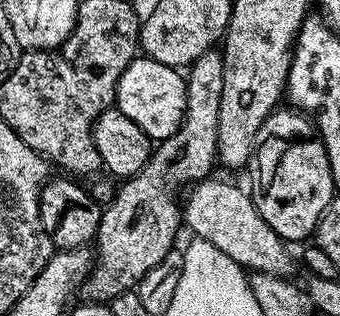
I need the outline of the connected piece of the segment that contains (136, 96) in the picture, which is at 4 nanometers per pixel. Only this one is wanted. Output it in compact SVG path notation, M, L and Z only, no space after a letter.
M143 54L137 55L130 66L126 66L122 78L118 78L115 107L141 128L149 140L159 142L170 138L186 114L185 77L177 69L162 62L154 62Z

